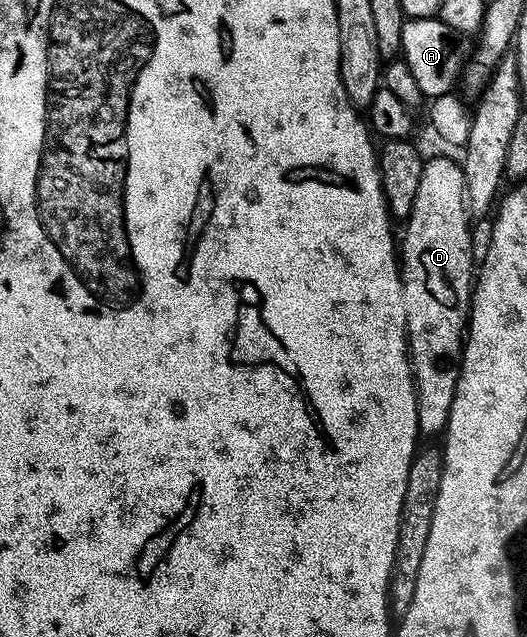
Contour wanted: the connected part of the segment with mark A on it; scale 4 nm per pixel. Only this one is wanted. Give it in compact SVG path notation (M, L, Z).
M438 17L433 19L408 19L401 33L403 49L401 59L407 63L413 78L420 86L425 97L449 95L456 90L465 64L469 59L468 40L459 35L449 25L445 25Z

